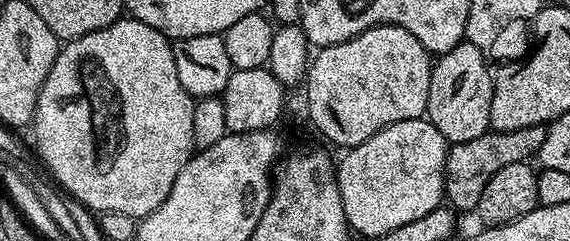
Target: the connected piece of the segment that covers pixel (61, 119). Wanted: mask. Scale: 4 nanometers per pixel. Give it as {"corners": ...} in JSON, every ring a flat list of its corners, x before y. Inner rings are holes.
{"corners":[[122,16,112,22,107,28,99,28,95,32,87,32,85,36,70,38,58,49,55,64,51,64,51,72,47,72,47,80,43,80,43,88,37,97,37,107,33,113,31,131,37,137,37,150,50,170,52,181,66,195,78,198,82,207,88,207,93,212,116,209,127,216,145,218,163,200,167,200,167,192,175,184,179,172,186,166,194,149,193,133,191,132,191,116,193,115,193,95,187,93,183,84,179,84,179,72,175,69,174,43,161,34,151,24,143,24,138,18]]}

